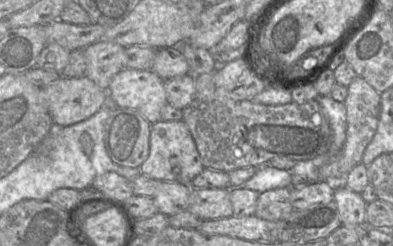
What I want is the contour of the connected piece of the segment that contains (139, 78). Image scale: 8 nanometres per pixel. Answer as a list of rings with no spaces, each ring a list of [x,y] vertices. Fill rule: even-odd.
[[[124,68],[112,78],[107,93],[118,108],[134,109],[154,124],[167,104],[164,84],[152,70]]]

